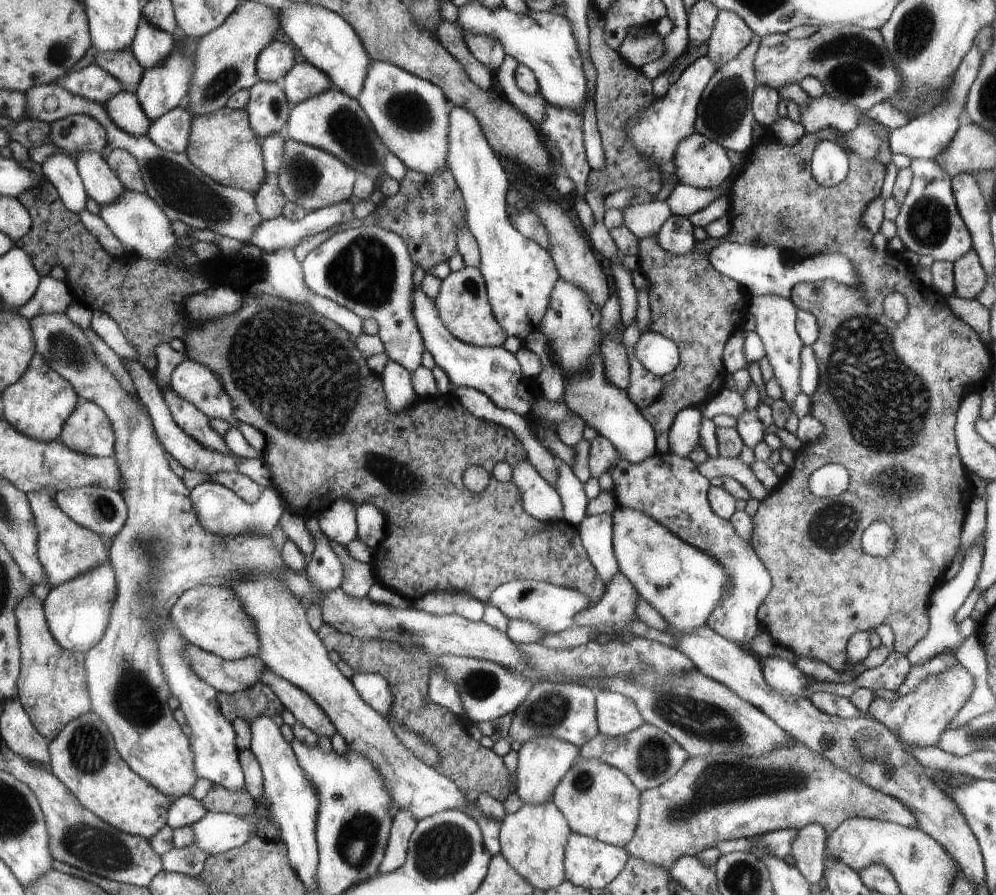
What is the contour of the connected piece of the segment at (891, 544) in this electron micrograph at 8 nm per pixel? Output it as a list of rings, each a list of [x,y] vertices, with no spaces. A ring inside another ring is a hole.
[[[880,521],[870,524],[860,539],[862,551],[871,557],[888,556],[894,551],[896,543],[893,528],[888,523]]]

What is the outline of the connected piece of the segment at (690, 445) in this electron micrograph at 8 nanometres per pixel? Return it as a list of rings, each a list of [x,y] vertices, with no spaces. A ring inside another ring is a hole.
[[[686,407],[675,416],[669,431],[669,450],[681,457],[699,446],[700,425],[703,414],[700,407]]]

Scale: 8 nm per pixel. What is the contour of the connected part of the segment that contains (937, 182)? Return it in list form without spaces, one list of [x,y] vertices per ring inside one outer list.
[[[912,159],[909,166],[913,170],[913,179],[895,220],[897,235],[902,239],[903,245],[918,256],[924,256],[925,254],[932,256],[935,261],[950,261],[954,264],[974,247],[974,241],[972,240],[970,229],[964,222],[963,216],[959,213],[951,177],[943,167],[938,166],[934,159]]]

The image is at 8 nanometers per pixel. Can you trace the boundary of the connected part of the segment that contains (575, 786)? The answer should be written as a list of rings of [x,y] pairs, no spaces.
[[[581,757],[559,780],[551,800],[567,817],[573,833],[620,848],[626,847],[635,836],[642,810],[642,792],[627,773],[598,759]]]

